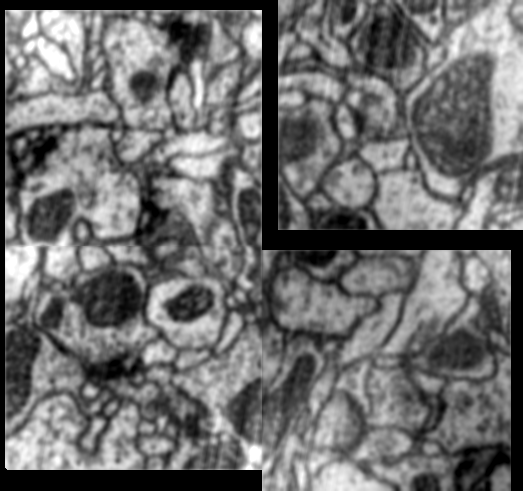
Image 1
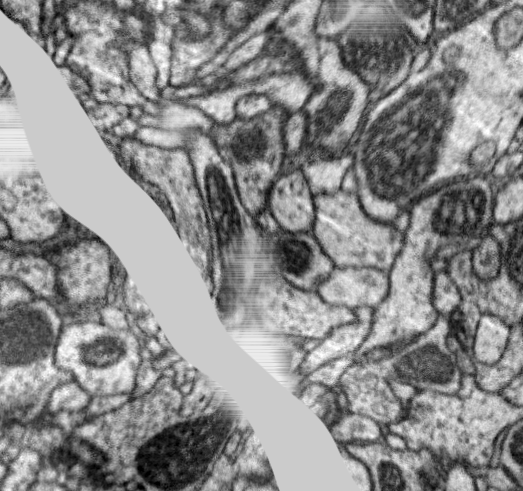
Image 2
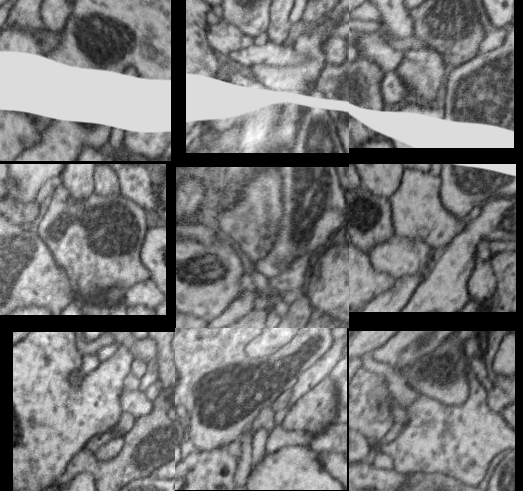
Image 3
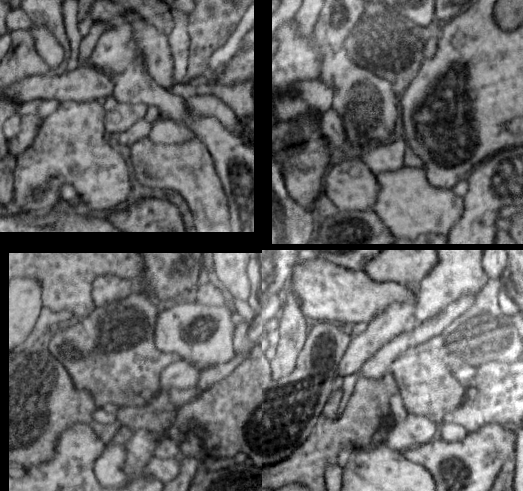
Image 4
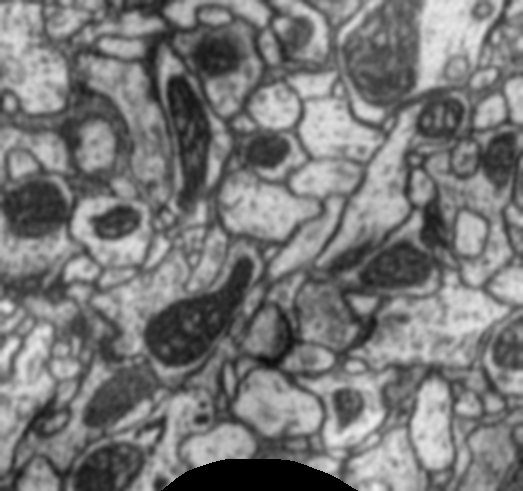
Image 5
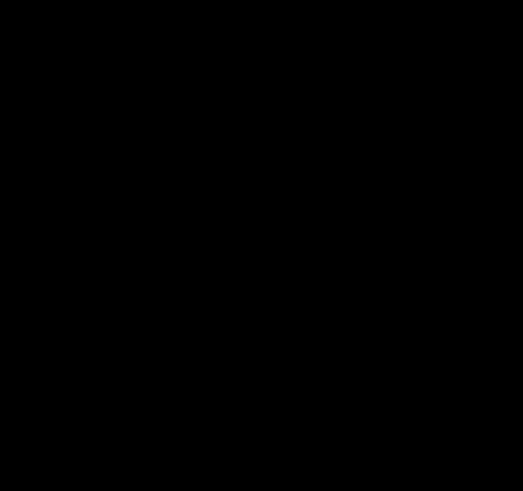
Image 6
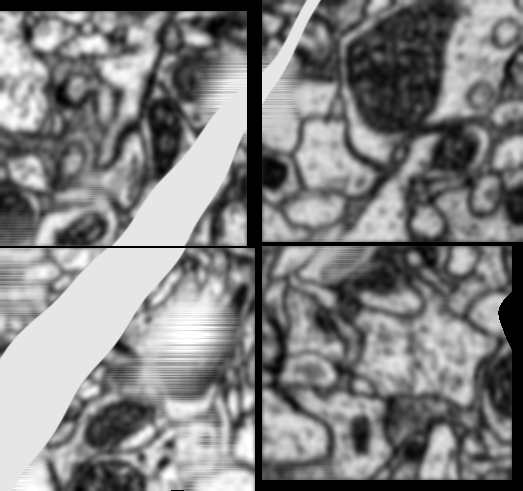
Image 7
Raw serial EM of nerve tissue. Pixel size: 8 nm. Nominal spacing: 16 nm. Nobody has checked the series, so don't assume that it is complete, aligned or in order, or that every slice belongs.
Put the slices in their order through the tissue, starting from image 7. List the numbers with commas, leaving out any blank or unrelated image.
7, 3, 1, 5, 2, 4

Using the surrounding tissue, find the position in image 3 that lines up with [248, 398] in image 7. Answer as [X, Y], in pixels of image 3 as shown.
[276, 439]

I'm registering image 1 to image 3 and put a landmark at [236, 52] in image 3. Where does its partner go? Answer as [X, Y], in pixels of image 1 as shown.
[149, 154]

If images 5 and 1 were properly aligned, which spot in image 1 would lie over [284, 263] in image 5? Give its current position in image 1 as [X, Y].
[349, 353]

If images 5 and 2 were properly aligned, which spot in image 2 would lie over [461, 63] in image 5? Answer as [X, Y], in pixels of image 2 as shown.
[490, 148]

